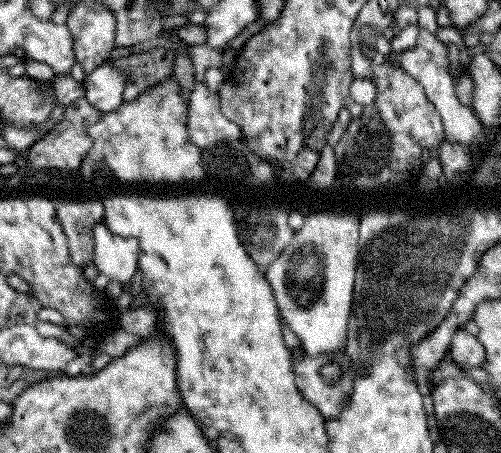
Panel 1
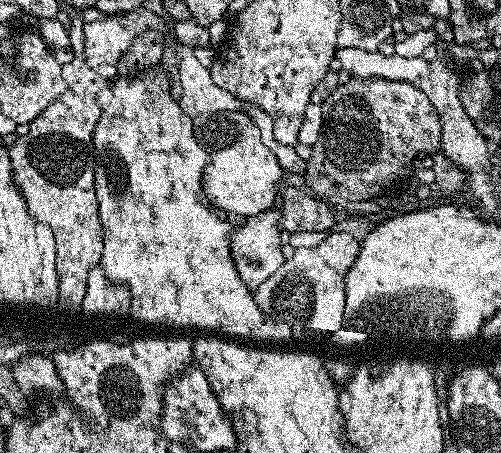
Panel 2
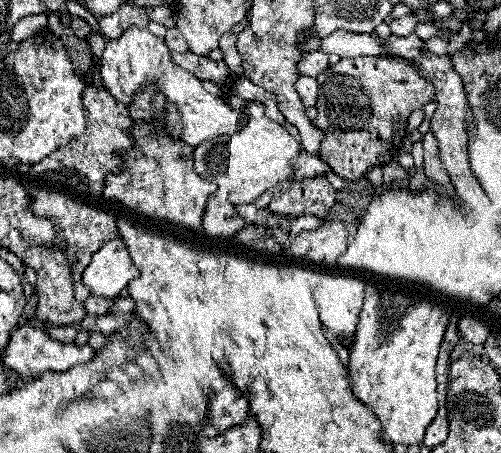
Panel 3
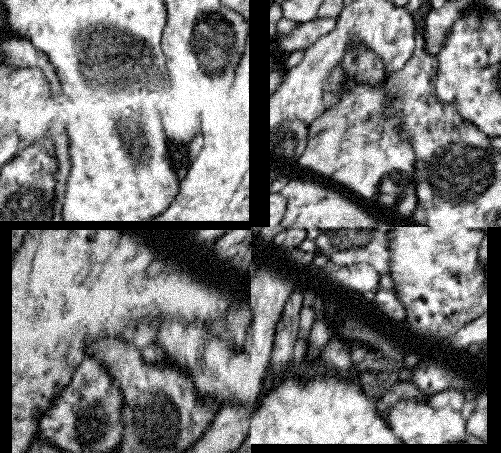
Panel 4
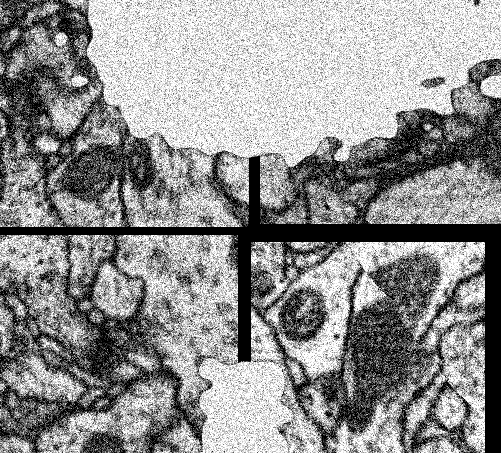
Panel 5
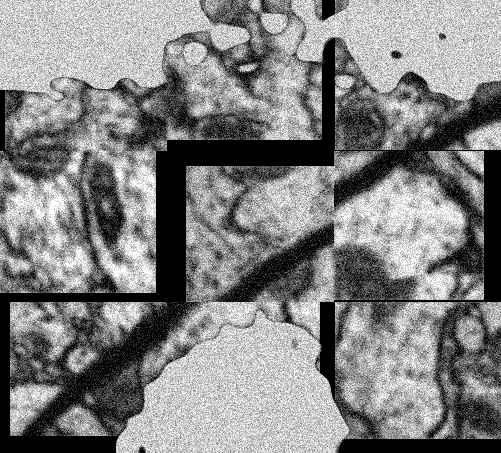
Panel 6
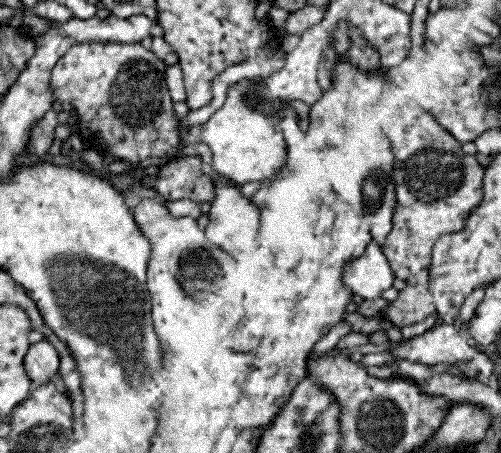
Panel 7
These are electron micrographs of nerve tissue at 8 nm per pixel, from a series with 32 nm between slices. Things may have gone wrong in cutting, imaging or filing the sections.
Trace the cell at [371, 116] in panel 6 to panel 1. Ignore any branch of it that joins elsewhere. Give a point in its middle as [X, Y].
[381, 128]

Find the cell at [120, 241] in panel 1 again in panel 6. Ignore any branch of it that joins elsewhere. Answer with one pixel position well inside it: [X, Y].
[125, 307]

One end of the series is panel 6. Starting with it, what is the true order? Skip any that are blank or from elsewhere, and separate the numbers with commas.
6, 3, 4, 7, 2, 5, 1

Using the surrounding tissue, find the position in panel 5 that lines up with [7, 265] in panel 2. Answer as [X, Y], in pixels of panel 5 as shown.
[18, 256]

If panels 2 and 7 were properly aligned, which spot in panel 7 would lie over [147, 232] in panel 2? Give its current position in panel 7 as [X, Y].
[326, 216]

